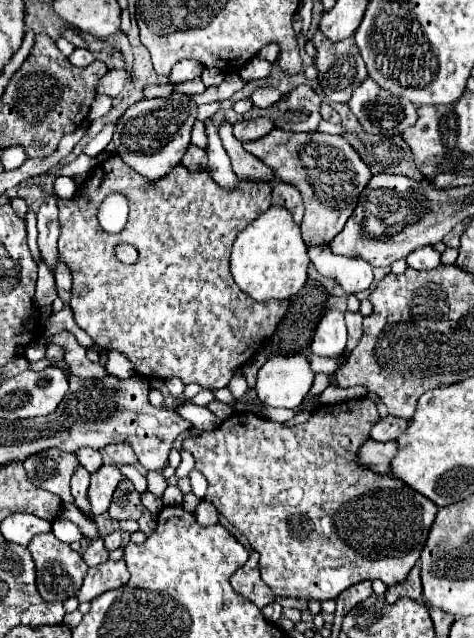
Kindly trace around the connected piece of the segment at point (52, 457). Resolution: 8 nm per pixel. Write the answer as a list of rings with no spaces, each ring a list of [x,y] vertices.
[[[46,449],[42,453],[28,455],[22,461],[28,479],[44,487],[50,493],[56,493],[62,501],[72,503],[72,493],[70,493],[70,475],[74,473],[74,467],[78,467],[76,455],[66,453],[60,449]]]

